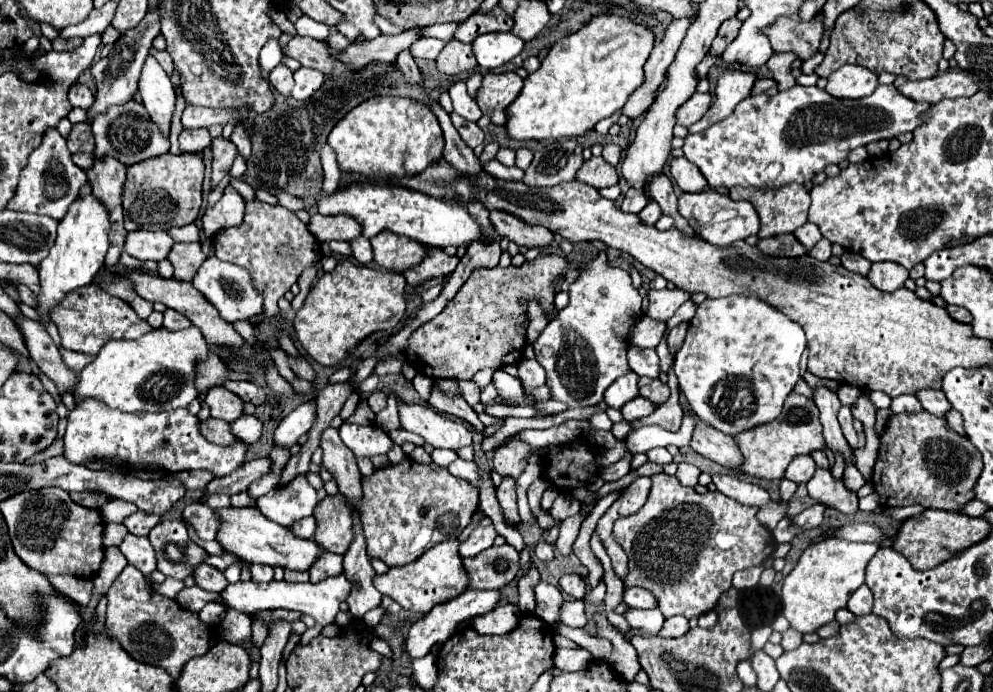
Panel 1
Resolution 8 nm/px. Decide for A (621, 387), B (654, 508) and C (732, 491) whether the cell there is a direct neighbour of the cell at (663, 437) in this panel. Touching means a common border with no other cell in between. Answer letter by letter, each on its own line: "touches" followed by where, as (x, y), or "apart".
A: apart
B: apart
C: apart

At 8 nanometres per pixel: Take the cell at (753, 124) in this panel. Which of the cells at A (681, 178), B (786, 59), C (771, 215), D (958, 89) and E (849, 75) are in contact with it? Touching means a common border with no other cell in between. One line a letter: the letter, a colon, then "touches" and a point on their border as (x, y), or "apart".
A: touches (697, 167)
B: touches (787, 88)
C: touches (767, 189)
D: touches (910, 98)
E: touches (849, 98)

